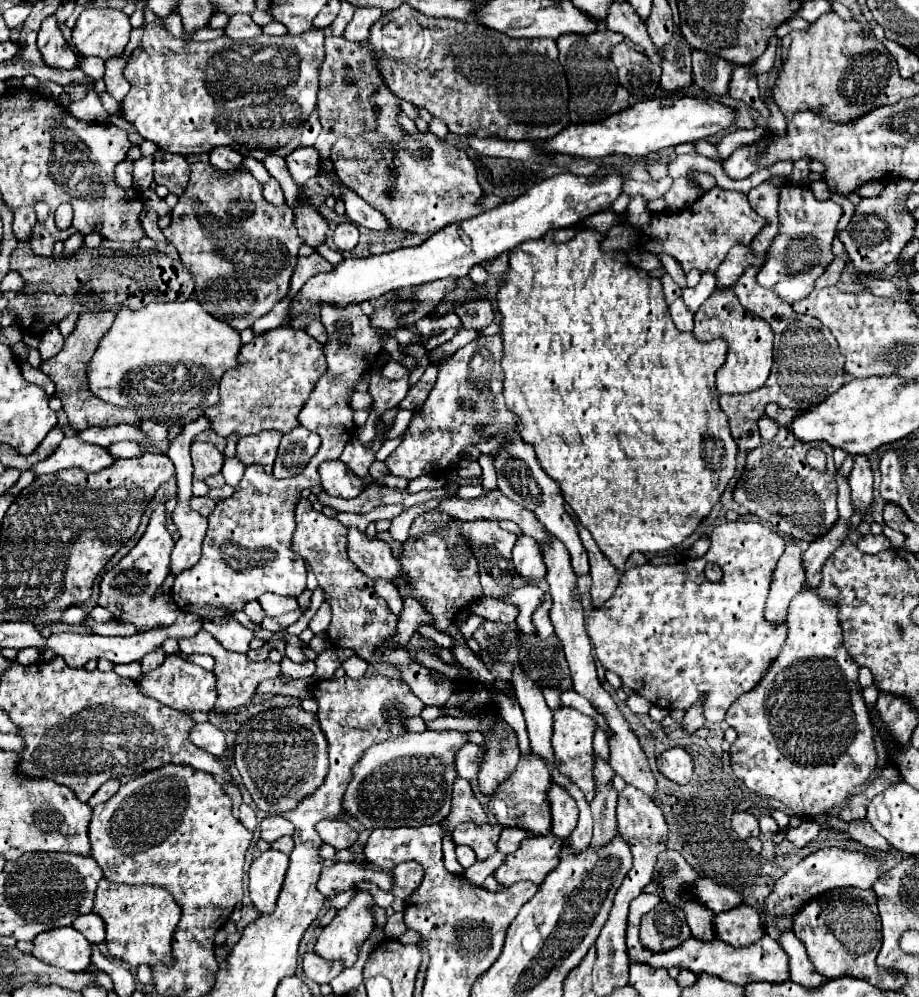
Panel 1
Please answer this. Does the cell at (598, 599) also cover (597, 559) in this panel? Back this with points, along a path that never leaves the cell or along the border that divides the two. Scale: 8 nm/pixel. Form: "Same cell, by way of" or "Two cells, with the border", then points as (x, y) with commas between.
Same cell, by way of (598, 579)

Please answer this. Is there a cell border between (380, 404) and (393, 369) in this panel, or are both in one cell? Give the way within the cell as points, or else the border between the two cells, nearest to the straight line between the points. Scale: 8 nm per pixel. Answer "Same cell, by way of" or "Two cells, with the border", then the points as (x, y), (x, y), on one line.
Two cells, with the border (380, 367), (380, 373), (382, 373), (382, 377), (385, 380), (395, 381), (408, 373)

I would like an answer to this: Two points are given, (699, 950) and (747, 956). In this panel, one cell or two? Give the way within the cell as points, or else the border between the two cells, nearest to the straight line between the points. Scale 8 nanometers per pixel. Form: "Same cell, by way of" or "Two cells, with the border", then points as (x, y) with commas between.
Same cell, by way of (723, 958)

